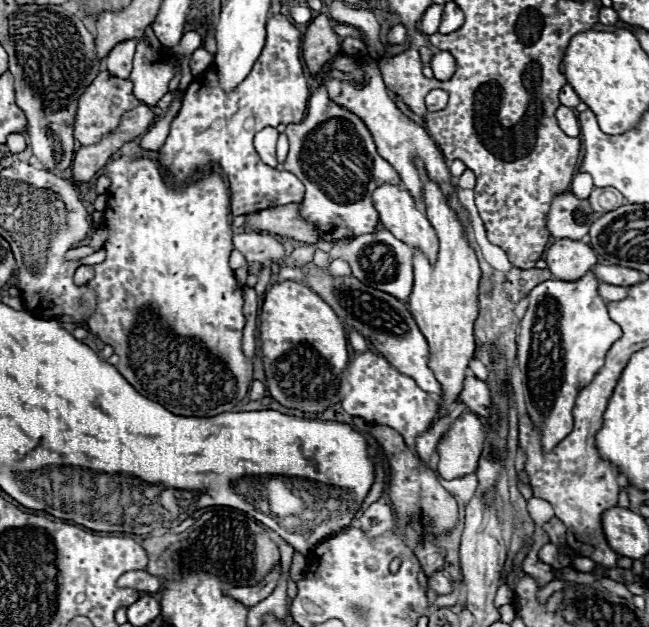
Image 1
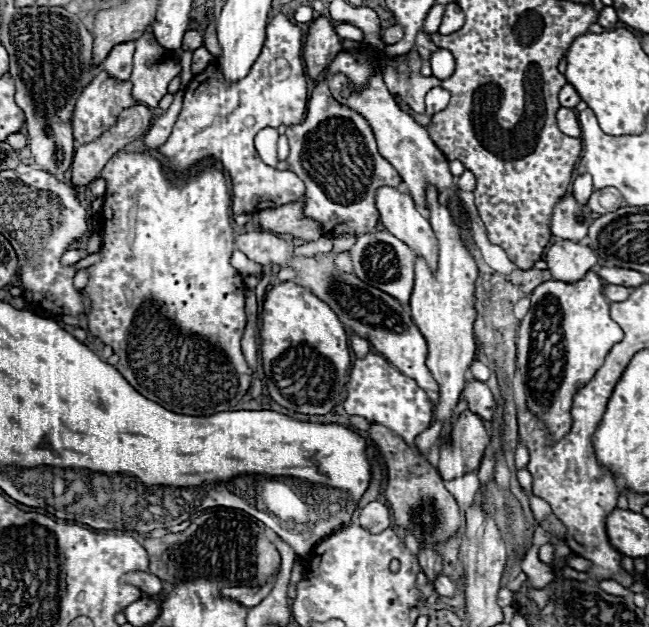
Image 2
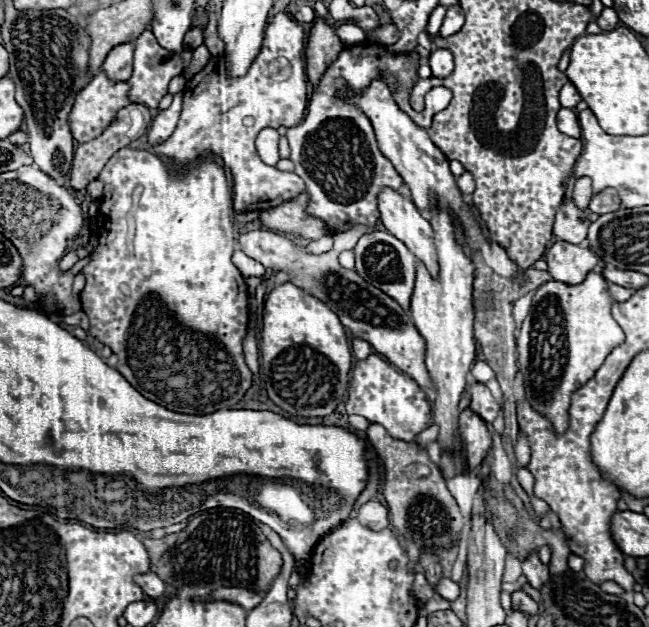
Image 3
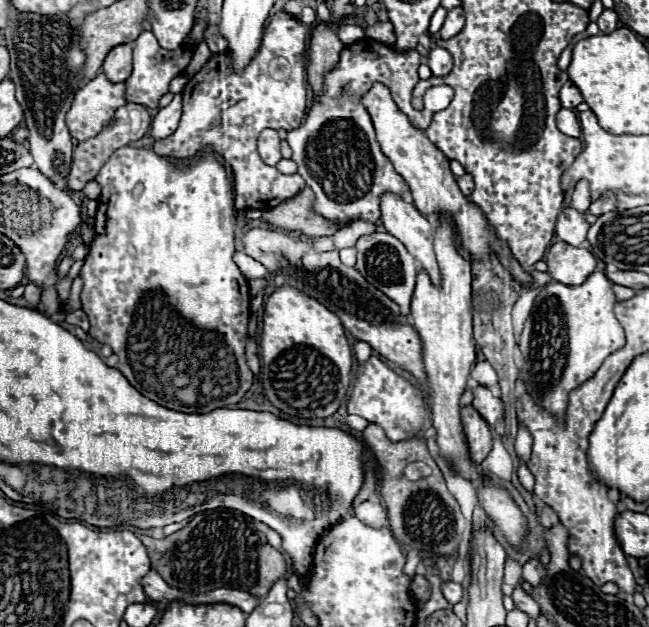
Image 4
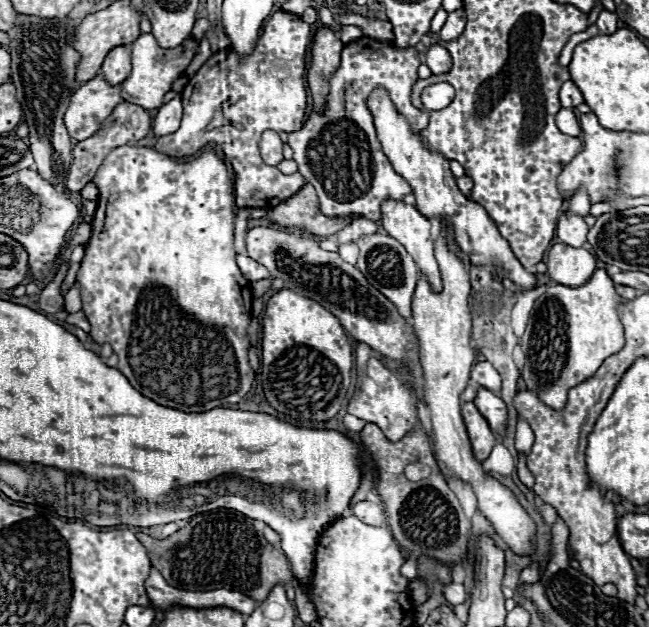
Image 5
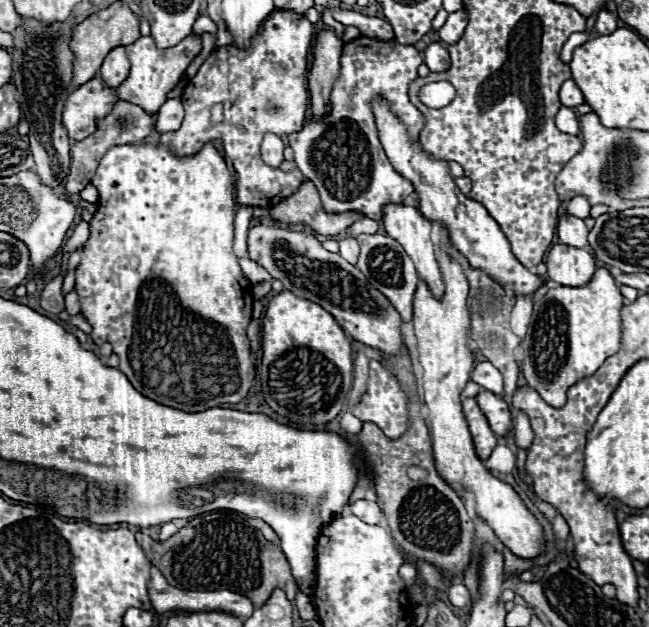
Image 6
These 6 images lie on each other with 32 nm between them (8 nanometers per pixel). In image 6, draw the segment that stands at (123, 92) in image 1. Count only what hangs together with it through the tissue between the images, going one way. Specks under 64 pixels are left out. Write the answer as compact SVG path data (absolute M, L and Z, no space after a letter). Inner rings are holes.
M100 76L92 78L78 90L74 90L62 114L62 124L68 130L68 136L74 140L88 138L98 128L96 122L110 114L112 106L118 102L118 90L108 88Z

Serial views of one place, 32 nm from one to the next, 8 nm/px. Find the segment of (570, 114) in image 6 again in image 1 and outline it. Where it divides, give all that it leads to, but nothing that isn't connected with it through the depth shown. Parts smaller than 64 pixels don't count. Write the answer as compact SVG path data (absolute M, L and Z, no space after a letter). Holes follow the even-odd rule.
M560 106L556 110L556 118L558 118L558 124L560 128L568 134L568 136L578 136L580 134L580 126L578 126L578 118L576 118L576 112L572 108L566 108L566 106Z

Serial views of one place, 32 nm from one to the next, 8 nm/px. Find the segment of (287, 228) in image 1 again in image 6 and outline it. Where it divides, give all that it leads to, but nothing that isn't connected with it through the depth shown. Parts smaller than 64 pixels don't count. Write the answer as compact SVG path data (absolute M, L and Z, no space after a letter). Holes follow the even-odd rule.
M304 182L298 192L294 192L290 198L282 200L278 206L270 208L270 218L278 220L282 224L304 224L310 226L316 234L322 236L336 236L344 232L352 222L362 218L358 212L346 212L346 214L326 214L322 210L320 196L314 188L314 184Z

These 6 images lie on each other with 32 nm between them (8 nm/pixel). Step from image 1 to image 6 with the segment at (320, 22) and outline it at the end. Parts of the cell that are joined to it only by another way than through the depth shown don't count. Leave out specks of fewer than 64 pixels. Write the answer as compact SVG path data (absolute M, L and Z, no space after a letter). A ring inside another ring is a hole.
M320 30L312 48L312 68L308 72L308 88L312 96L312 112L316 118L322 118L330 110L330 92L332 84L338 78L340 54L344 42L336 38L330 30Z

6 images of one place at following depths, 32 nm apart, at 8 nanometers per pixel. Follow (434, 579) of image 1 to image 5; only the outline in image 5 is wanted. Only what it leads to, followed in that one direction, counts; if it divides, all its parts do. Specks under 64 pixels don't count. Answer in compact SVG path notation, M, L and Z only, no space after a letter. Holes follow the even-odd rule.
M446 584L444 586L444 596L446 596L446 600L452 604L452 606L456 606L456 604L462 604L464 602L464 598L466 598L466 590L464 590L464 586L462 584Z

